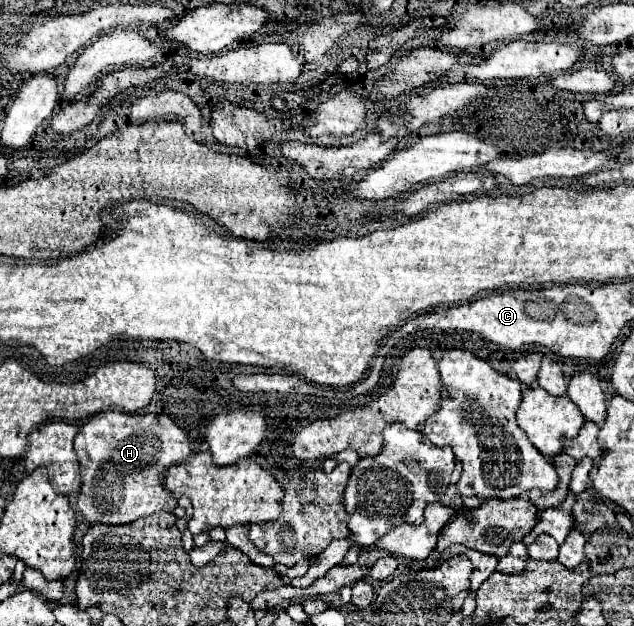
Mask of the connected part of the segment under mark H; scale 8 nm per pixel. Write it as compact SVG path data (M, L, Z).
M106 410L94 418L90 418L74 438L74 450L80 464L82 488L78 496L78 510L86 516L90 524L132 524L142 516L150 516L156 512L172 512L178 502L164 488L166 470L174 464L184 462L192 448L188 444L186 432L174 424L168 414L122 414L116 410Z

